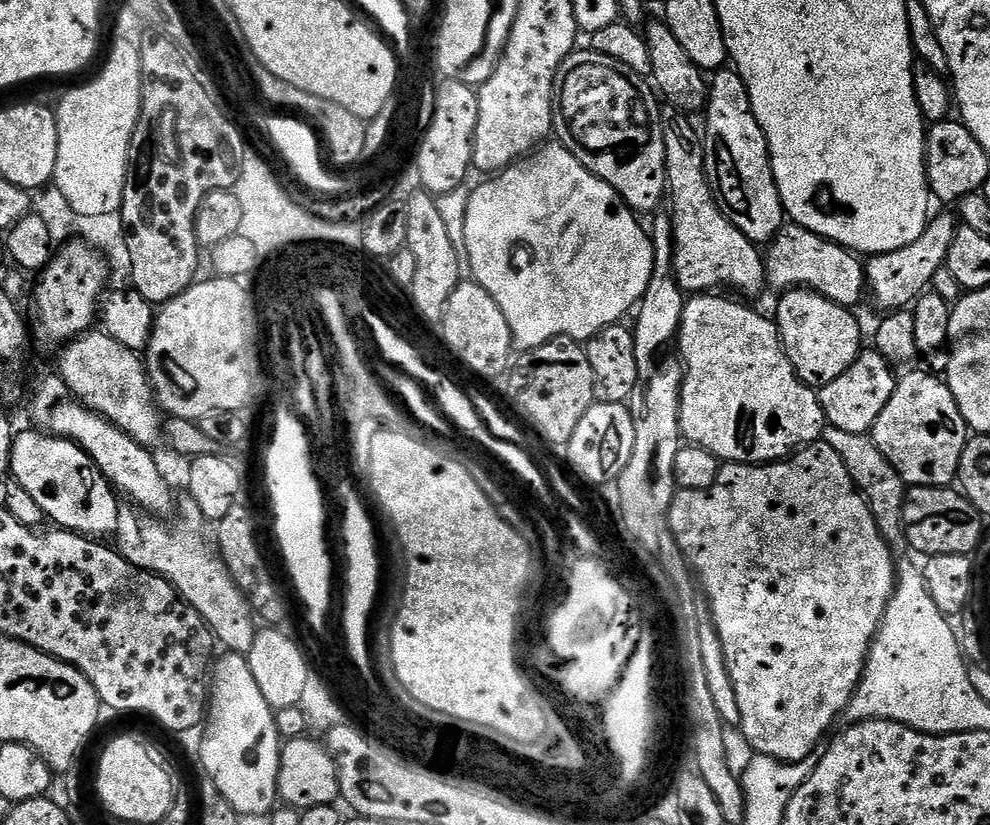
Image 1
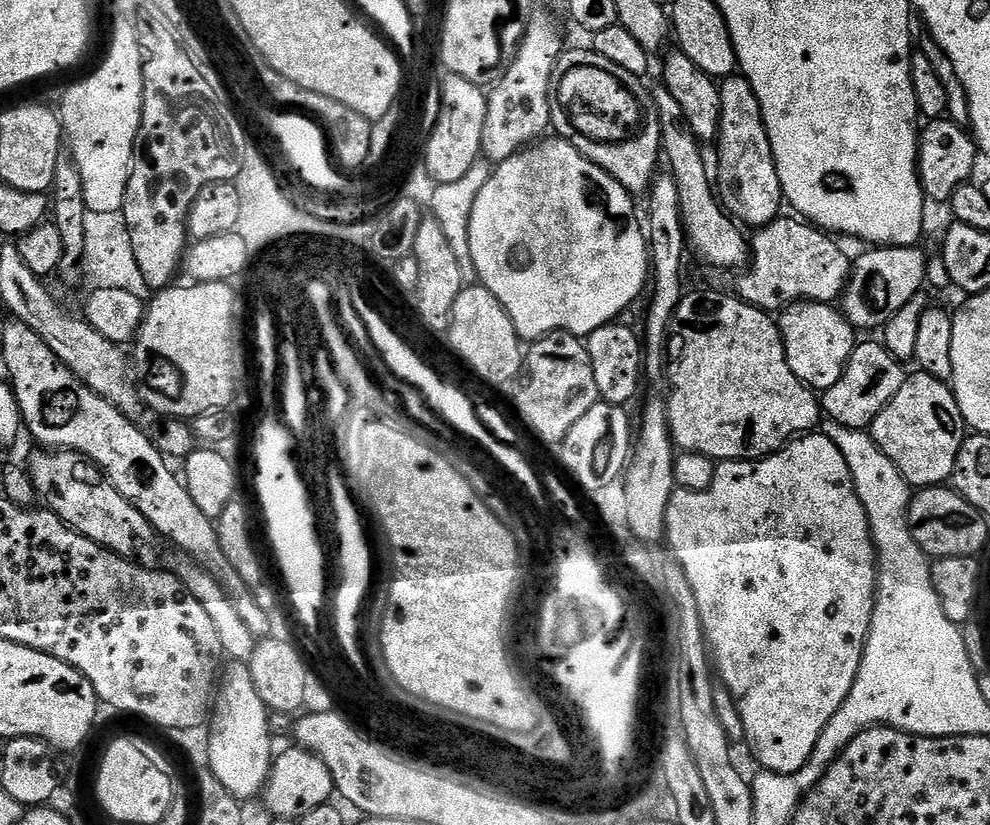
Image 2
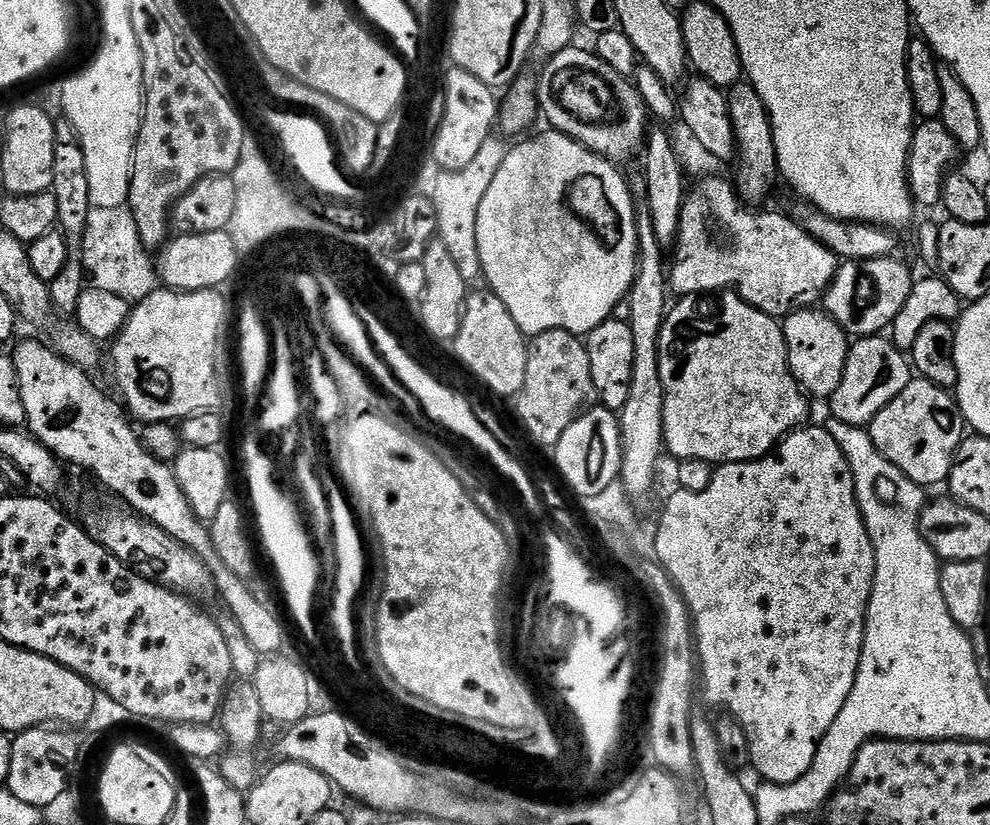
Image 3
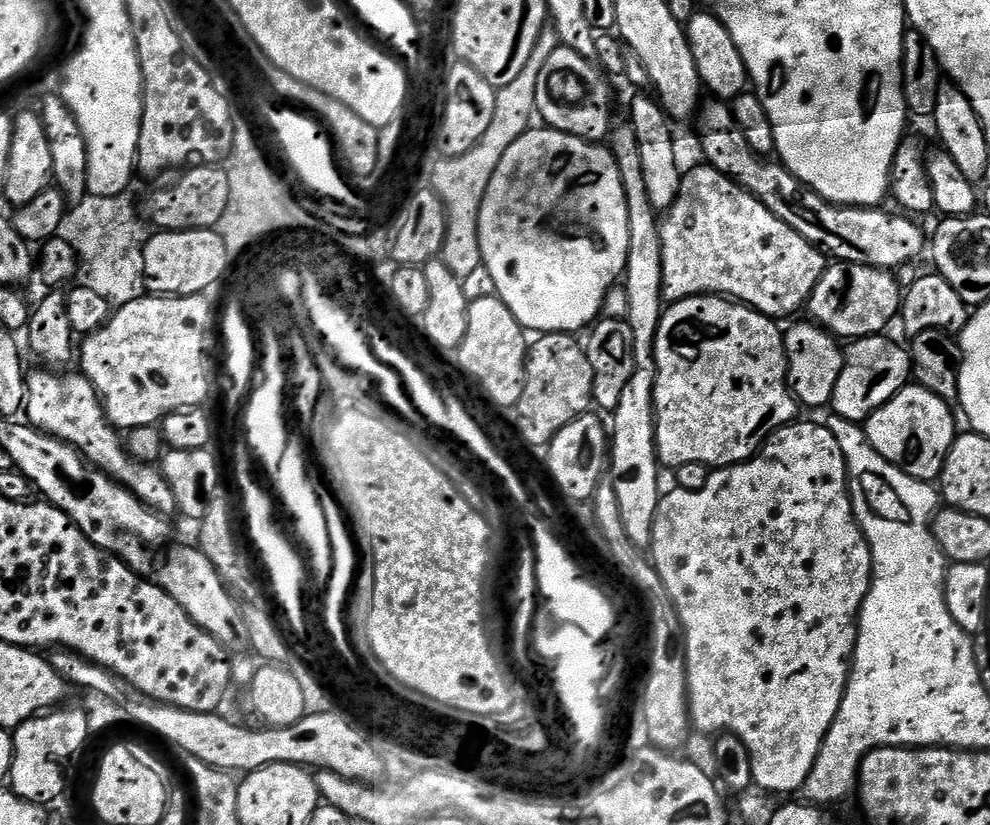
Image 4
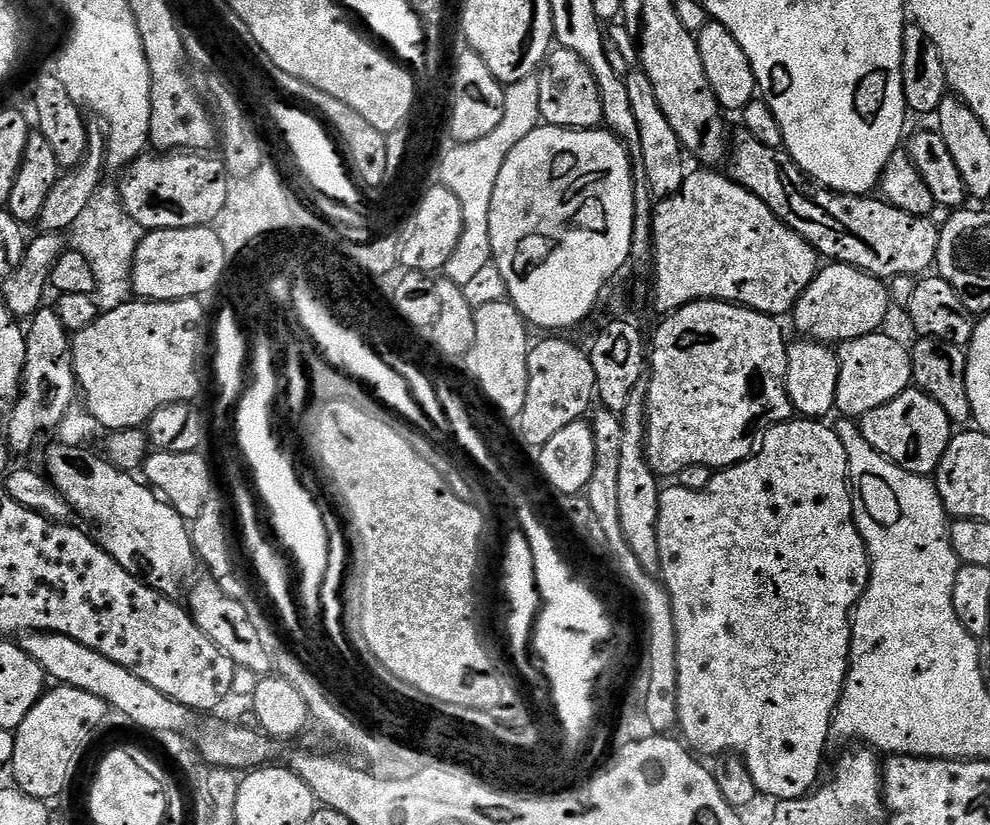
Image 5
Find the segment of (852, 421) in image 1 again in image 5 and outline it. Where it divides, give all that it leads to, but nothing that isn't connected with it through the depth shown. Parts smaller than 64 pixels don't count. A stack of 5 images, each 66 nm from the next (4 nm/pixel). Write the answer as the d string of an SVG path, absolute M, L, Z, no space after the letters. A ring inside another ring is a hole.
M883 331L869 336L846 340L839 345L840 369L835 411L844 418L862 418L870 410L888 404L895 396L909 391L912 384L912 358L907 347L903 348L892 336Z

